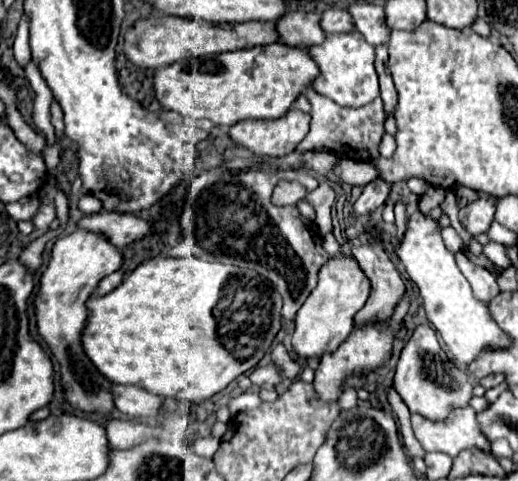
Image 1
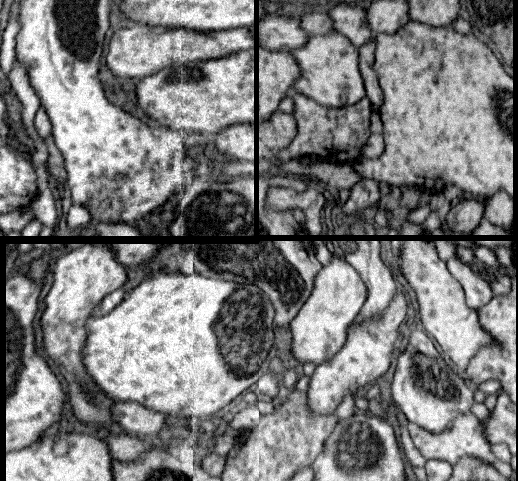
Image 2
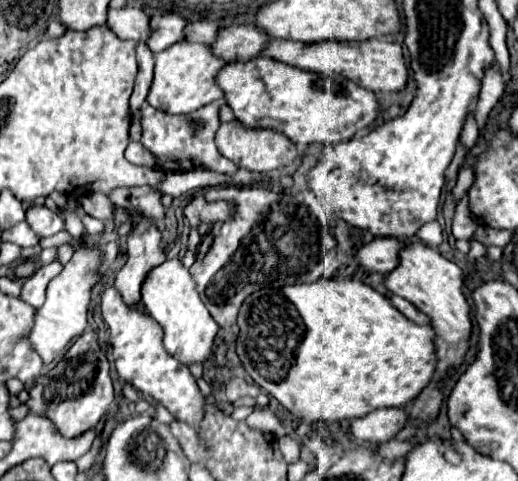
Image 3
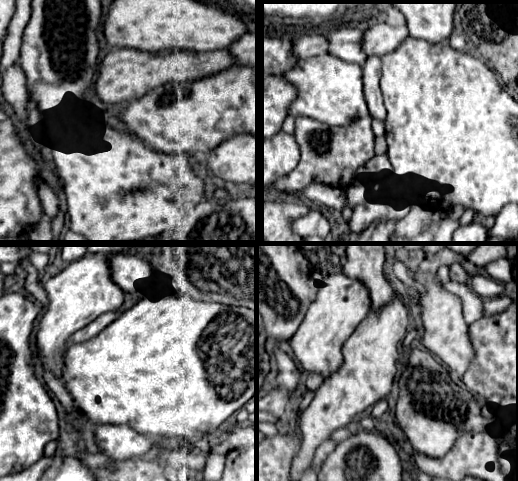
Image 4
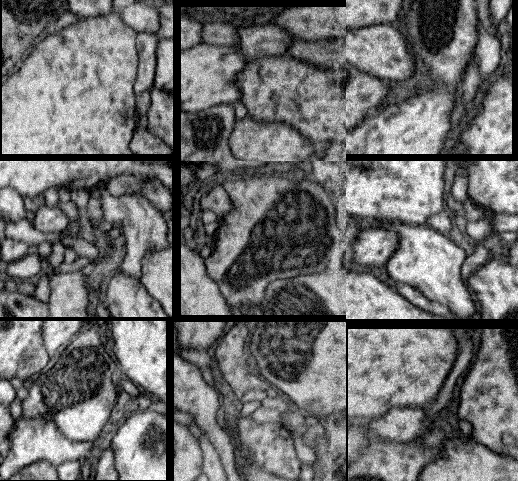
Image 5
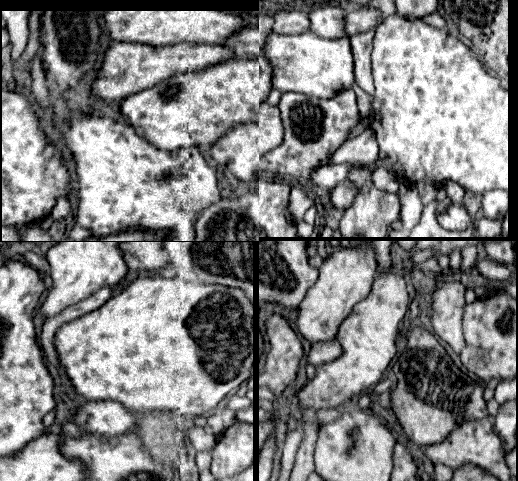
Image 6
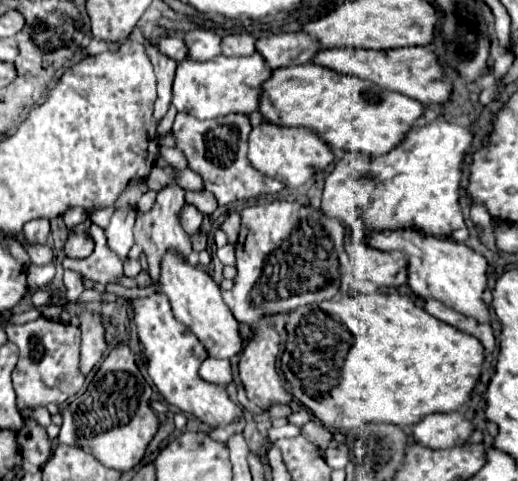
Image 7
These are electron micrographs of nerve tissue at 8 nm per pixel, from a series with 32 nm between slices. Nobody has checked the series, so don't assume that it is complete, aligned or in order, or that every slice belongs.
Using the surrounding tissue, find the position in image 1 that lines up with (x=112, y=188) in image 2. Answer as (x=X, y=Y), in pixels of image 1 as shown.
(x=123, y=178)

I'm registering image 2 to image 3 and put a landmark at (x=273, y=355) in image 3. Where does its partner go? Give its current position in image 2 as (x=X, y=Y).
(x=241, y=352)

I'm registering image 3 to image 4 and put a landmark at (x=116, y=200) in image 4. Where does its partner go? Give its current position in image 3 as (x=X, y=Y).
(x=390, y=191)

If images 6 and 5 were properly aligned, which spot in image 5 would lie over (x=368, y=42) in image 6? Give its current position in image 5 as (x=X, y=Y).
(x=140, y=39)

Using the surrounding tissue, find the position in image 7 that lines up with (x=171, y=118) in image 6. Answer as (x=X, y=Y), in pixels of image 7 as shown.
(x=367, y=123)

